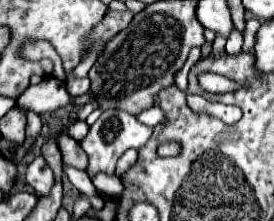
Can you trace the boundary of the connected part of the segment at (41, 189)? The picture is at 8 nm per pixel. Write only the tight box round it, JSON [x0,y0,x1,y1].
[26,156,54,196]

